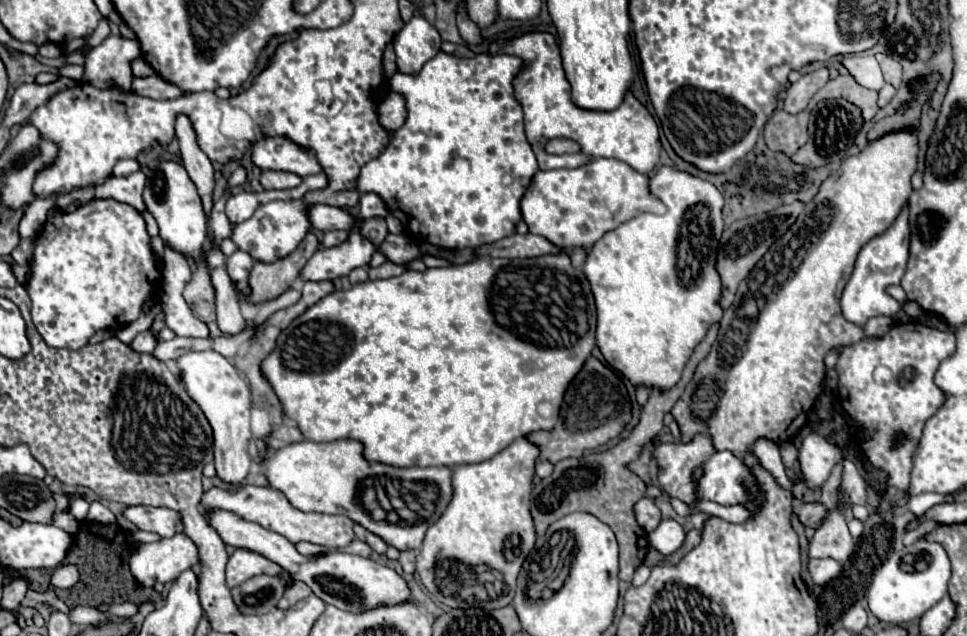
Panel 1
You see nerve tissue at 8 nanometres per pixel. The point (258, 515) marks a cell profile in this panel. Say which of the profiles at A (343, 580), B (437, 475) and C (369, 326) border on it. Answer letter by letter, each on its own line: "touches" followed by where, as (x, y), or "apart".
A: touches (252, 521)
B: touches (307, 511)
C: apart

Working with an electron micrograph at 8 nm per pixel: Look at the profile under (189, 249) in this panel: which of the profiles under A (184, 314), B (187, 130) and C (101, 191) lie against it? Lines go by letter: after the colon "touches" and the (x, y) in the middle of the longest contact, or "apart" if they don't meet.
A: touches (176, 250)
B: touches (196, 187)
C: touches (143, 191)

